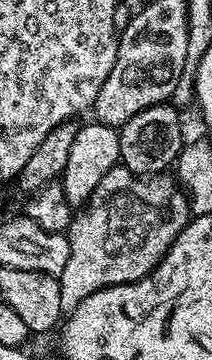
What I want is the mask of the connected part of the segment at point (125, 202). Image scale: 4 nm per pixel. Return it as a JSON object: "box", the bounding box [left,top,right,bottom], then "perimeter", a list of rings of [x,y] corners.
{"box":[57,163,189,311],"perimeter":[[[118,163],[93,188],[86,204],[74,214],[69,239],[69,263],[57,275],[61,287],[61,307],[64,311],[76,309],[86,297],[114,285],[131,285],[150,275],[159,260],[169,251],[177,235],[187,226],[189,202],[180,186],[167,175],[140,177]]]}

